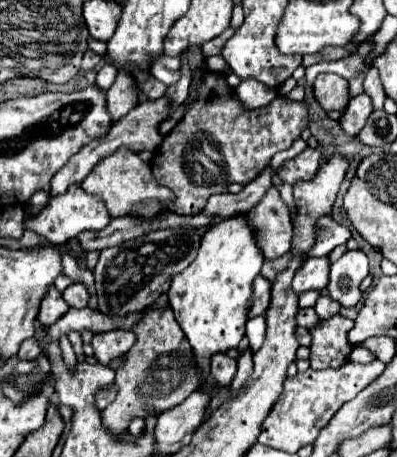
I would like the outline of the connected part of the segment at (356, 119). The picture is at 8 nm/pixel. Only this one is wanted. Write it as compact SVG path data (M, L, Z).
M361 93L355 99L351 99L351 103L347 105L347 111L343 113L339 125L343 127L343 131L347 135L359 135L359 131L365 127L371 113L373 113L371 97L367 93Z

